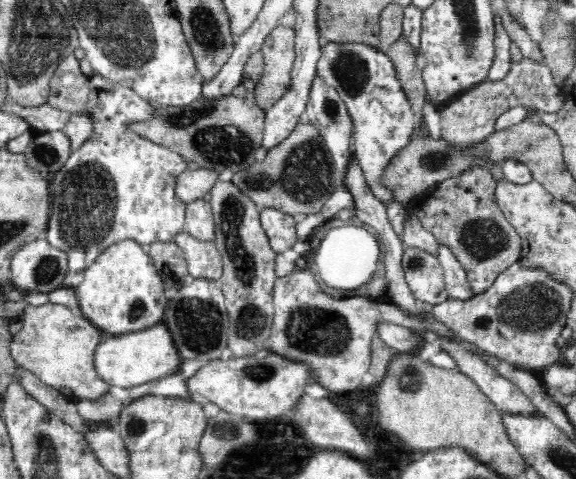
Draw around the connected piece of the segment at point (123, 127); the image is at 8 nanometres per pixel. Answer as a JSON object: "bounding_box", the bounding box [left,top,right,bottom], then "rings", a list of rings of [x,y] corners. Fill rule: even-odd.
{"bounding_box":[46,70,188,272],"rings":[[[97,70],[92,71],[88,80],[90,92],[86,104],[89,117],[93,119],[93,137],[87,137],[87,141],[72,153],[67,163],[55,172],[53,183],[50,184],[52,207],[46,229],[47,240],[55,248],[67,253],[69,272],[85,271],[103,249],[125,238],[131,238],[146,248],[156,241],[173,242],[175,236],[184,229],[186,220],[185,200],[175,196],[175,187],[177,177],[187,170],[188,159],[174,153],[171,148],[151,143],[130,129],[131,121],[151,119],[157,115],[157,109],[149,100],[138,96],[135,90],[109,82]],[[99,201],[111,201],[115,205],[99,205],[97,213],[91,213],[91,205]]]}

